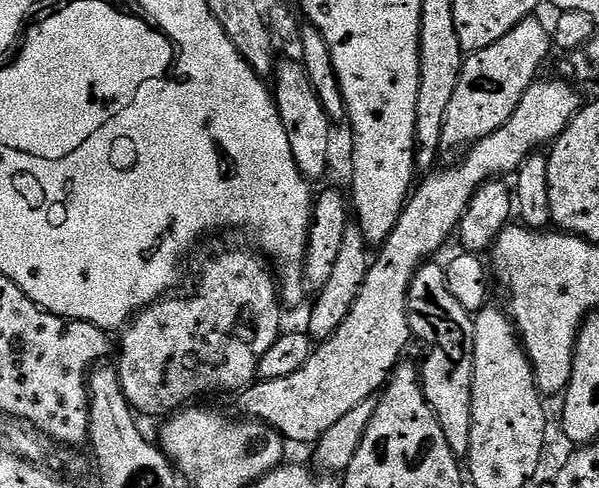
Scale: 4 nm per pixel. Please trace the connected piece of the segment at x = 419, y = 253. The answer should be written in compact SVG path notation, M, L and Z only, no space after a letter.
M543 79L533 81L520 94L519 101L515 102L514 115L510 115L510 119L502 127L498 127L498 131L486 135L471 146L463 154L465 157L461 165L452 165L449 169L437 168L425 176L429 177L421 185L419 182L413 188L410 200L404 206L404 213L398 219L394 231L384 240L383 245L379 246L377 253L380 254L377 257L375 254L374 260L369 264L368 274L362 283L362 291L358 291L358 299L354 299L354 307L350 307L350 315L346 315L342 327L338 327L338 331L334 331L334 335L330 335L325 341L319 342L310 359L306 359L306 364L299 371L294 371L294 375L286 375L286 379L257 380L243 390L239 397L240 409L244 412L241 414L245 418L262 421L271 429L276 429L285 442L315 443L320 440L321 435L330 431L330 427L334 427L334 423L338 423L338 419L342 419L342 415L354 411L358 403L373 400L383 390L392 375L392 370L404 355L402 354L404 347L408 341L413 340L412 328L408 325L408 292L416 270L429 259L435 258L432 256L447 243L448 236L452 237L457 232L472 197L484 184L493 179L503 178L505 176L503 173L515 174L517 167L531 153L551 146L552 142L562 135L564 128L582 108L581 90L575 84L565 81Z

